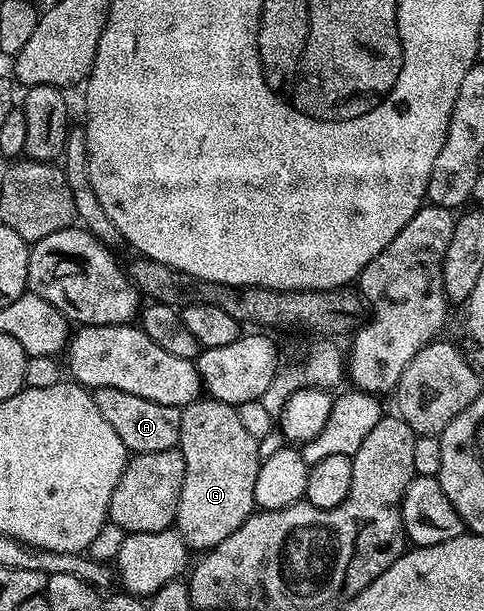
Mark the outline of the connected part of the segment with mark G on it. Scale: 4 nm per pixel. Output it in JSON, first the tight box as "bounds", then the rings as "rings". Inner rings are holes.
{"bounds":[175,398,263,553],"rings":[[[198,398],[181,409],[181,442],[179,451],[185,463],[185,477],[183,490],[179,494],[175,531],[181,535],[186,549],[204,553],[210,548],[219,546],[223,538],[235,534],[239,526],[252,516],[255,511],[255,478],[259,474],[259,466],[263,459],[259,441],[251,438],[251,434],[241,424],[239,414],[234,405],[214,400],[212,398]]]}

